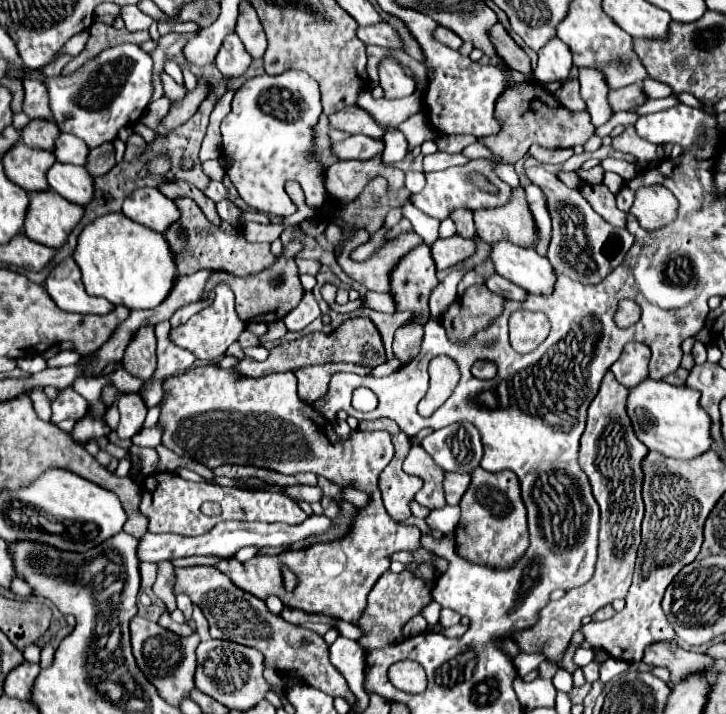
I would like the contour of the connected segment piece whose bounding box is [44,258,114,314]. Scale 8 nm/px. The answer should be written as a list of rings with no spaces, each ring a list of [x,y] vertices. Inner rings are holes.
[[[64,258],[52,268],[44,282],[44,290],[64,312],[78,314],[106,314],[114,308],[108,300],[90,298],[82,288],[82,276],[72,258]]]

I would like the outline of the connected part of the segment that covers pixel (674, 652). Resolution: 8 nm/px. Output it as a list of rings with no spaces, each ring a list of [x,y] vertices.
[[[654,642],[644,650],[642,662],[650,666],[666,666],[672,672],[672,680],[678,680],[678,676],[690,672],[690,668],[706,668],[710,658],[706,654],[686,652],[677,642]]]

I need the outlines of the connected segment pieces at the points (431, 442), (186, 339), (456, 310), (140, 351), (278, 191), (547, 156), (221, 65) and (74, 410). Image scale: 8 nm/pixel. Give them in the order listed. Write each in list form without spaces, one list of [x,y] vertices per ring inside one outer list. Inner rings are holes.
[[[454,422],[428,434],[422,446],[446,472],[472,472],[482,458],[482,442],[472,422]]]
[[[220,282],[214,288],[214,302],[208,308],[194,314],[186,324],[172,328],[168,338],[172,344],[176,344],[184,350],[190,350],[200,360],[216,360],[228,350],[228,346],[240,336],[242,330],[244,330],[244,324],[242,324],[242,320],[238,320],[236,310],[234,310],[234,292],[230,290],[228,284]]]
[[[474,284],[456,296],[456,300],[440,316],[440,322],[452,340],[462,342],[486,328],[486,324],[502,312],[502,304],[502,296],[490,292],[484,284]]]
[[[146,324],[138,328],[124,350],[124,368],[142,380],[150,380],[156,370],[156,334],[154,326]]]
[[[282,72],[278,76],[262,74],[244,82],[238,88],[230,114],[222,120],[222,154],[232,160],[232,166],[226,170],[226,176],[234,182],[236,190],[248,206],[254,210],[286,218],[298,208],[290,202],[284,186],[288,180],[294,180],[302,186],[306,204],[318,208],[320,216],[334,214],[334,206],[328,206],[326,188],[322,184],[324,168],[310,160],[314,124],[322,112],[318,82],[306,72]]]
[[[538,144],[530,146],[530,156],[534,156],[542,164],[560,164],[560,162],[568,160],[572,154],[574,154],[574,150],[570,150],[570,148],[568,150],[548,150]]]
[[[232,32],[224,38],[218,54],[216,54],[216,66],[218,70],[228,78],[238,78],[246,72],[252,58],[246,52],[242,40]]]
[[[70,386],[70,388],[59,389],[59,395],[51,407],[51,422],[57,425],[68,418],[72,420],[84,418],[88,410],[88,402],[82,400],[82,396],[78,396],[78,392],[74,392]]]

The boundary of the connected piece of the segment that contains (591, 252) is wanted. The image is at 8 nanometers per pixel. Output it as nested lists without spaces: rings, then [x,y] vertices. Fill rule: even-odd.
[[[542,166],[526,168],[526,176],[532,184],[542,188],[546,196],[546,206],[552,218],[552,240],[548,248],[548,260],[556,274],[566,274],[582,284],[594,284],[608,276],[618,264],[622,264],[626,252],[634,244],[634,236],[626,228],[616,228],[608,224],[594,208],[584,200],[584,196],[568,188],[558,180],[554,172],[544,170]]]

